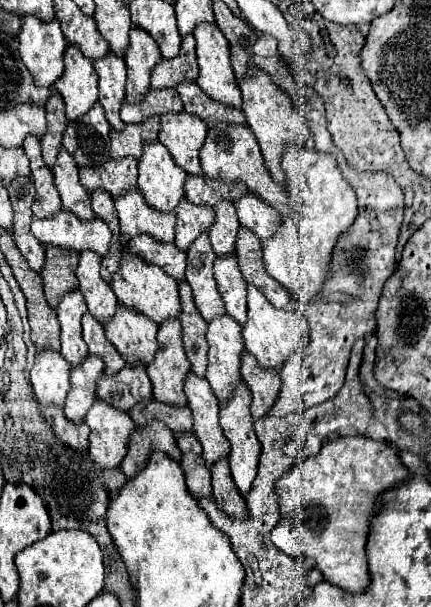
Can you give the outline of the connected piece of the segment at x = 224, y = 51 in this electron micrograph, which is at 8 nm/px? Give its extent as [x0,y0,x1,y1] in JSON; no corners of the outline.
[193,23,241,109]

